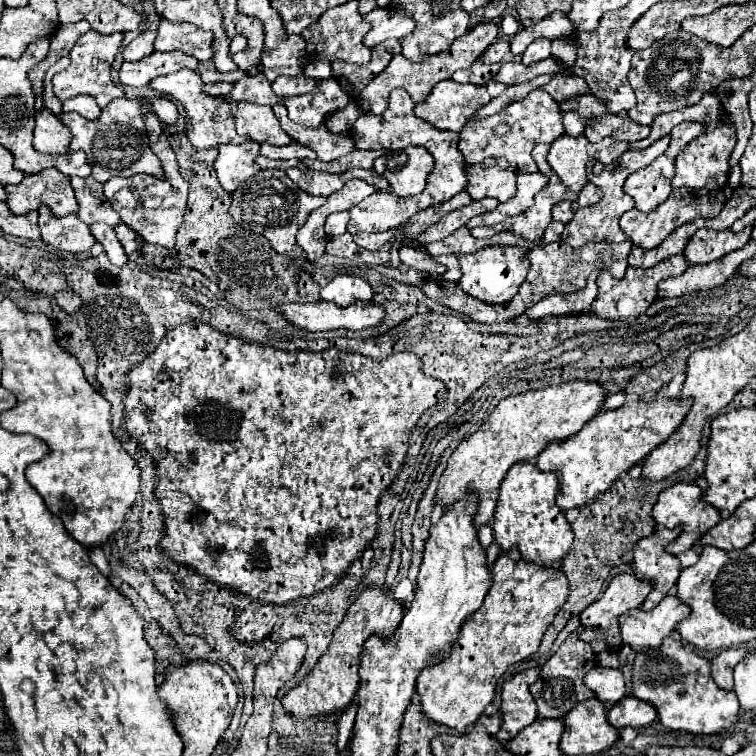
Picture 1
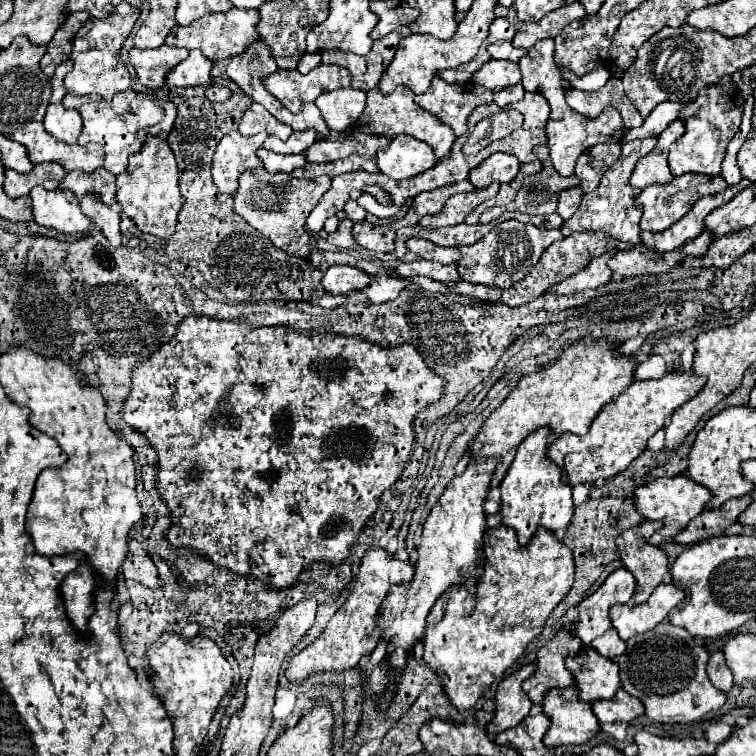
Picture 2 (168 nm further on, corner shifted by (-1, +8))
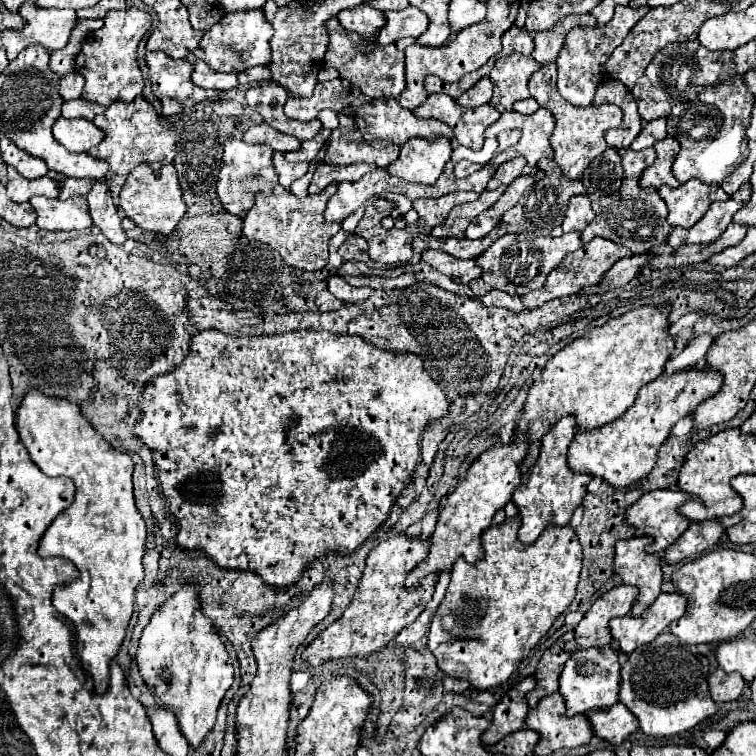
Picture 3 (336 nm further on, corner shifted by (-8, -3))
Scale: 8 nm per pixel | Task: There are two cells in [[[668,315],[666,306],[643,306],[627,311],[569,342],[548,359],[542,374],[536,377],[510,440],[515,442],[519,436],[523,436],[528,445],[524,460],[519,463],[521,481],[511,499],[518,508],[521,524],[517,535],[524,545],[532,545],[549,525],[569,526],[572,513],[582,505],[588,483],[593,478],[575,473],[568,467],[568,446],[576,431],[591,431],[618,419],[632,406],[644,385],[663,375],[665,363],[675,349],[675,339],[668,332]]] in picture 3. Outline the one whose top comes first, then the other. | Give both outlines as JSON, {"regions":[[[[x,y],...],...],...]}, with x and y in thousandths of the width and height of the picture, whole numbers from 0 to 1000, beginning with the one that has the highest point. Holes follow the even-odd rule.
{"regions":[[[[851,405],[829,411],[794,433],[784,433],[725,475],[717,495],[709,499],[698,517],[693,541],[675,582],[681,585],[687,577],[692,577],[698,589],[693,608],[687,612],[689,627],[709,612],[720,575],[728,571],[743,552],[759,552],[763,570],[791,567],[823,550],[836,537],[849,512],[877,496],[880,480],[893,462],[893,448],[884,439],[884,417],[881,405]]],[[[750,550],[738,556],[728,571],[720,575],[709,612],[689,627],[689,636],[677,653],[676,663],[685,672],[689,689],[685,713],[696,722],[704,721],[726,694],[753,696],[757,679],[770,668],[778,639],[784,632],[780,628],[761,626],[751,618],[751,590],[762,570],[759,552]]]]}

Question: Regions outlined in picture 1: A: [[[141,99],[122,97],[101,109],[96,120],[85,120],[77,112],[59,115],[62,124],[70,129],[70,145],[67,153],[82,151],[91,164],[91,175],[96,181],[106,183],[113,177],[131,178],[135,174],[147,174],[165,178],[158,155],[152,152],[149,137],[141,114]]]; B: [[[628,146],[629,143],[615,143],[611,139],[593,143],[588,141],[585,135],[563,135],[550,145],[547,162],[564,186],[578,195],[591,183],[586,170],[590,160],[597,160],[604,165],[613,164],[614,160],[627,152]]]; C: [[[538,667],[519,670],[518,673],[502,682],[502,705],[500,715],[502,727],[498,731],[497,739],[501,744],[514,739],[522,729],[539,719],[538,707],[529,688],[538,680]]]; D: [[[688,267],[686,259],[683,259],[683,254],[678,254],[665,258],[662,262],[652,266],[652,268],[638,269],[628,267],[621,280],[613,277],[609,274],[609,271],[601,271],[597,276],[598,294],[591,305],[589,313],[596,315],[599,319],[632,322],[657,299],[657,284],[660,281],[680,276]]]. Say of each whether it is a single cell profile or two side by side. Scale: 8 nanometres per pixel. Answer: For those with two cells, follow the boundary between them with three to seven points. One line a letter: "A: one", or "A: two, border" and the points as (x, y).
A: one
B: one
C: one
D: one

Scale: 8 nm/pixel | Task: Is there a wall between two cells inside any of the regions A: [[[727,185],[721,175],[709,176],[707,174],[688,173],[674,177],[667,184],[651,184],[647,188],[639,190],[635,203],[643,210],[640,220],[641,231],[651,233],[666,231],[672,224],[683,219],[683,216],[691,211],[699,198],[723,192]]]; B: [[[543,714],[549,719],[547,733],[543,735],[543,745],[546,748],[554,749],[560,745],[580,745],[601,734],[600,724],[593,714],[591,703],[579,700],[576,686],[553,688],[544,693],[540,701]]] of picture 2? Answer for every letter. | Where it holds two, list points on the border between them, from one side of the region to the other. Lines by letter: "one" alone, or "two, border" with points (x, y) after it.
A: one
B: one

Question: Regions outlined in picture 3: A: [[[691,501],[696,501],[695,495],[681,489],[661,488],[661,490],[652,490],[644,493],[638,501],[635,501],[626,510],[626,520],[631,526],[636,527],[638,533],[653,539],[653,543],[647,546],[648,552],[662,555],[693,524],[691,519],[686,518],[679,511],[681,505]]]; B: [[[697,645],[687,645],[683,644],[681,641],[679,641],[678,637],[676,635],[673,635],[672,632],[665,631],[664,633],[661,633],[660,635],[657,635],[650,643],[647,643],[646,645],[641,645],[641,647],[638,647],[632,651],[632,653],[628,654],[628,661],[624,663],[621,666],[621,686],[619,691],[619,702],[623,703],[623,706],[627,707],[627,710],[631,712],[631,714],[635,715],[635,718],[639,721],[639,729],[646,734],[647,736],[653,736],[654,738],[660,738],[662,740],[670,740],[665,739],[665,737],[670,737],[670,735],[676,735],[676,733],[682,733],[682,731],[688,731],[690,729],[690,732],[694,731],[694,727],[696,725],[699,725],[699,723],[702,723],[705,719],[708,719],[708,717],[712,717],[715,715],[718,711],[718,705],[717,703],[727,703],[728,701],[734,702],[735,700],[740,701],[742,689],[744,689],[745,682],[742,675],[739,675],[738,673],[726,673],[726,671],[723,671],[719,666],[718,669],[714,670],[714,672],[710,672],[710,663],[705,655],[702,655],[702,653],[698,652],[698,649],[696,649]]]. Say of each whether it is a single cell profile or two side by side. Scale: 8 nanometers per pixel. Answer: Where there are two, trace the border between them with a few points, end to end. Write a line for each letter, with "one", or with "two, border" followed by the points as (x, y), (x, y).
A: one
B: two, border (711, 673), (707, 677), (707, 685), (711, 699), (716, 704)

